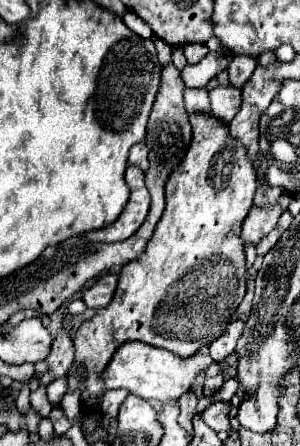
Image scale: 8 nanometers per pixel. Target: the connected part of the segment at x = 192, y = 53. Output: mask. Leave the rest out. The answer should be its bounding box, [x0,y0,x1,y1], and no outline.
[182,43,208,63]

